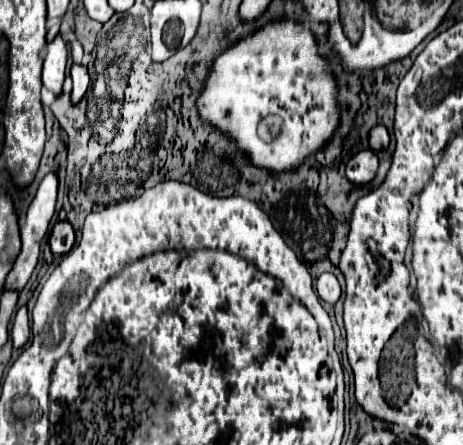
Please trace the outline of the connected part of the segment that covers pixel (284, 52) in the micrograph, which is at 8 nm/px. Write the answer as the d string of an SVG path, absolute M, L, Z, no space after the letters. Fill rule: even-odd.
M285 17L265 23L259 31L237 39L217 53L197 95L195 109L201 123L233 141L235 149L249 157L253 167L277 175L299 169L307 157L323 151L333 141L341 123L337 91L337 77L331 63L319 55L319 41L313 29L293 21L293 17ZM267 113L283 119L281 133L271 143L261 141L257 135L257 125Z

